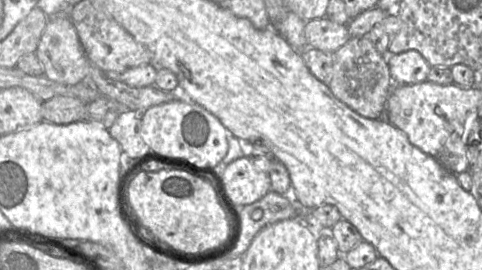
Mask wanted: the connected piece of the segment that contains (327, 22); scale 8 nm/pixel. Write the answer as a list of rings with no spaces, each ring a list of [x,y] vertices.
[[[326,17],[307,21],[304,33],[309,47],[325,53],[334,53],[351,39],[347,25]]]

